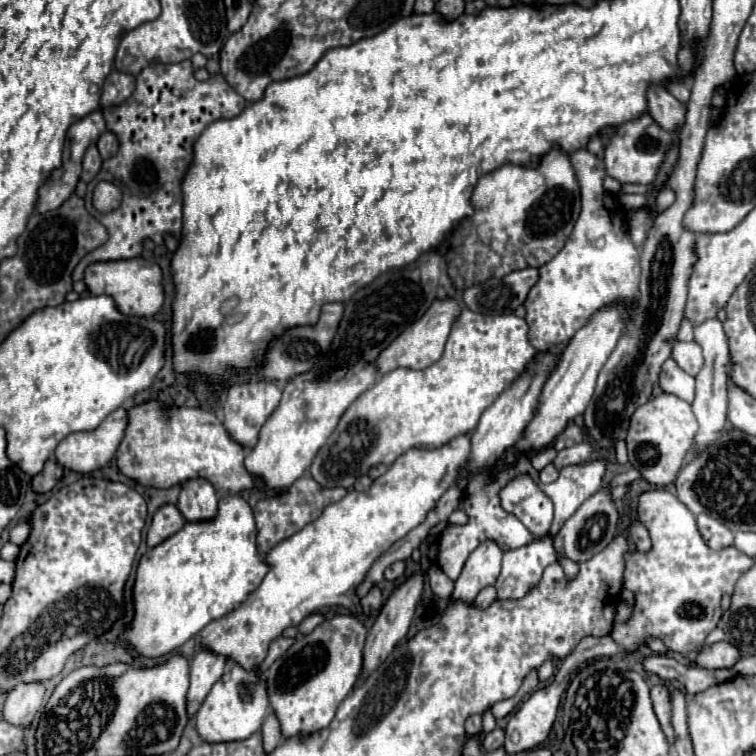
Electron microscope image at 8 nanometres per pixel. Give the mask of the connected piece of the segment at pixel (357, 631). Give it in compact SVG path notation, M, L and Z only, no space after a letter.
M335 616L331 620L325 620L321 626L317 626L309 636L303 636L301 640L297 640L265 672L267 688L269 688L269 702L281 722L283 736L289 738L299 732L309 734L309 732L317 732L319 728L327 728L327 724L333 720L337 712L337 706L343 702L343 698L355 688L355 684L361 678L365 638L367 638L367 628L355 616Z

